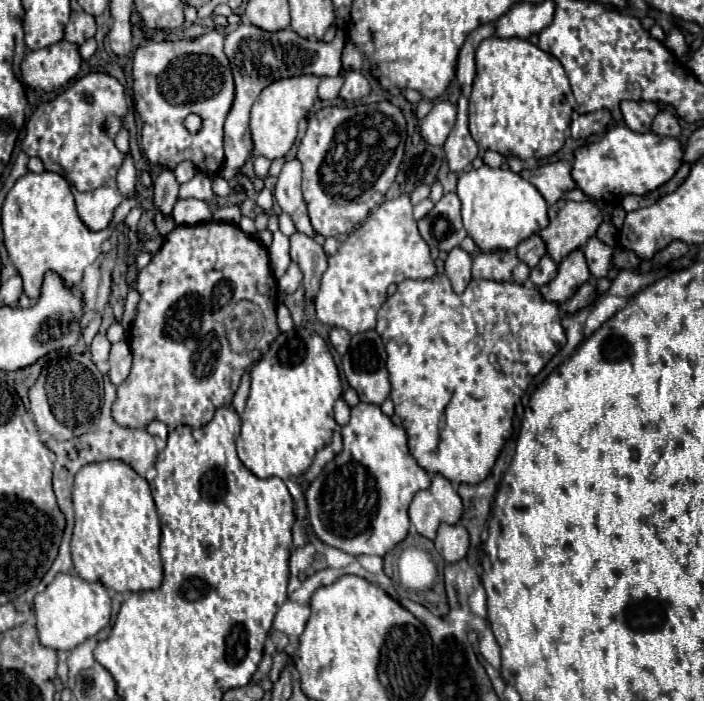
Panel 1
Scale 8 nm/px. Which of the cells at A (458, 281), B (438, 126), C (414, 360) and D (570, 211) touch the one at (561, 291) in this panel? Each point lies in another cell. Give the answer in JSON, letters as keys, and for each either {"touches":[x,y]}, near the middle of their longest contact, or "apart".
{"A":"apart","B":"apart","C":{"touches":[546,299]},"D":{"touches":[569,253]}}

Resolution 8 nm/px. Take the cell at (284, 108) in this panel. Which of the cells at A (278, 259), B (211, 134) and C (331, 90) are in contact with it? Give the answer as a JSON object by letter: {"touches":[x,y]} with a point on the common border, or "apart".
{"A":"apart","B":"apart","C":{"touches":[317,87]}}

